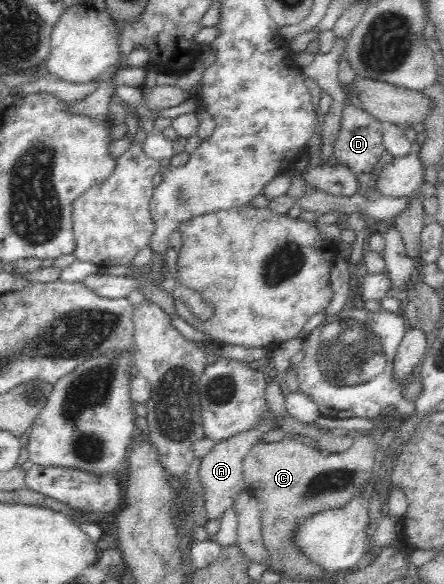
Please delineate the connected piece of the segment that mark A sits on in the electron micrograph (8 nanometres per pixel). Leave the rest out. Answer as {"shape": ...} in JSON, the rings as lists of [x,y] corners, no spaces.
{"shape":[[[272,413],[266,414],[264,422],[258,428],[217,442],[211,452],[201,458],[199,478],[202,483],[206,522],[220,520],[226,510],[233,506],[234,498],[238,496],[240,490],[244,489],[244,479],[242,479],[242,460],[244,456],[250,452],[250,448],[254,444],[261,440],[264,434],[276,428],[278,428],[276,418]]]}

